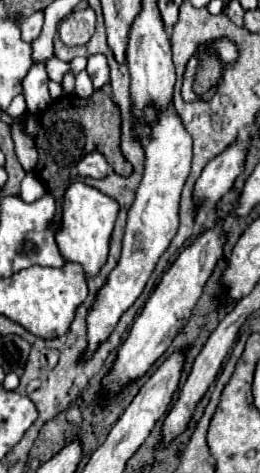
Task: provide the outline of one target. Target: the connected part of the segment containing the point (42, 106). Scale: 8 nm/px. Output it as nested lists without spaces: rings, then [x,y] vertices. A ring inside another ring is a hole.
[[[35,63],[23,79],[23,97],[27,103],[27,111],[31,115],[39,115],[51,105],[47,83],[49,83],[49,79],[45,73],[45,65]]]

